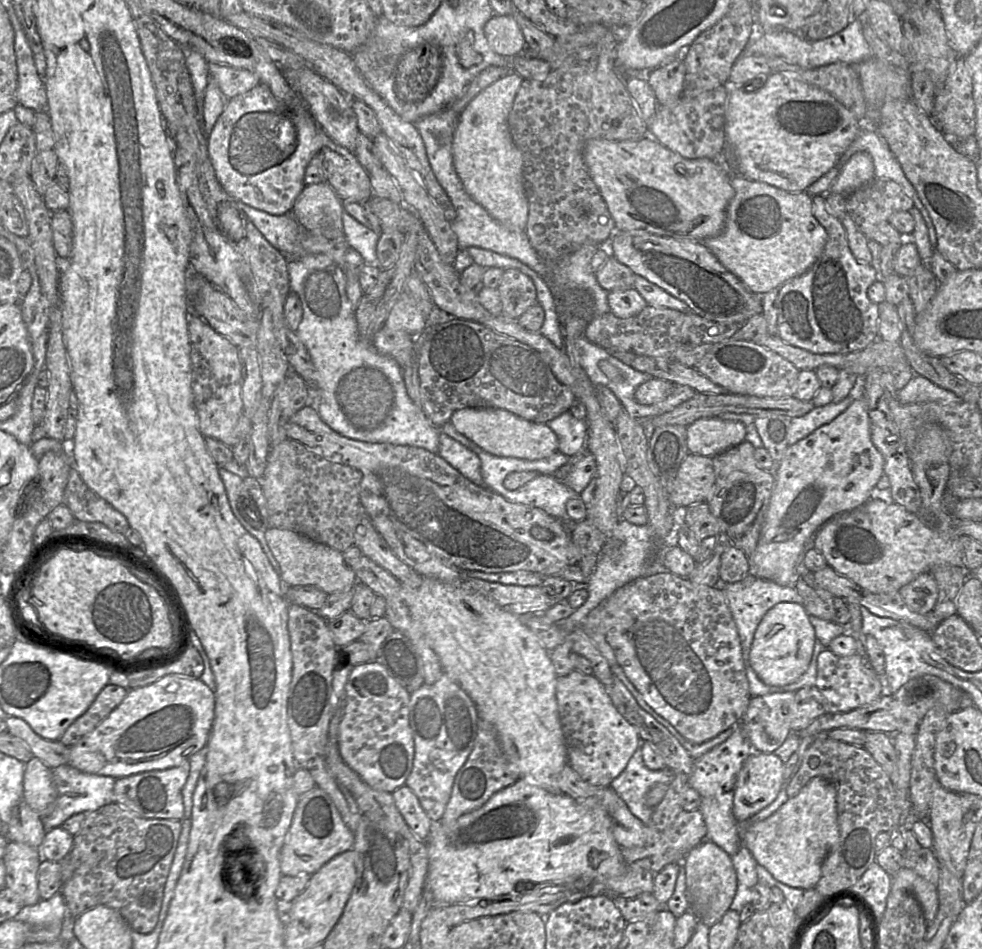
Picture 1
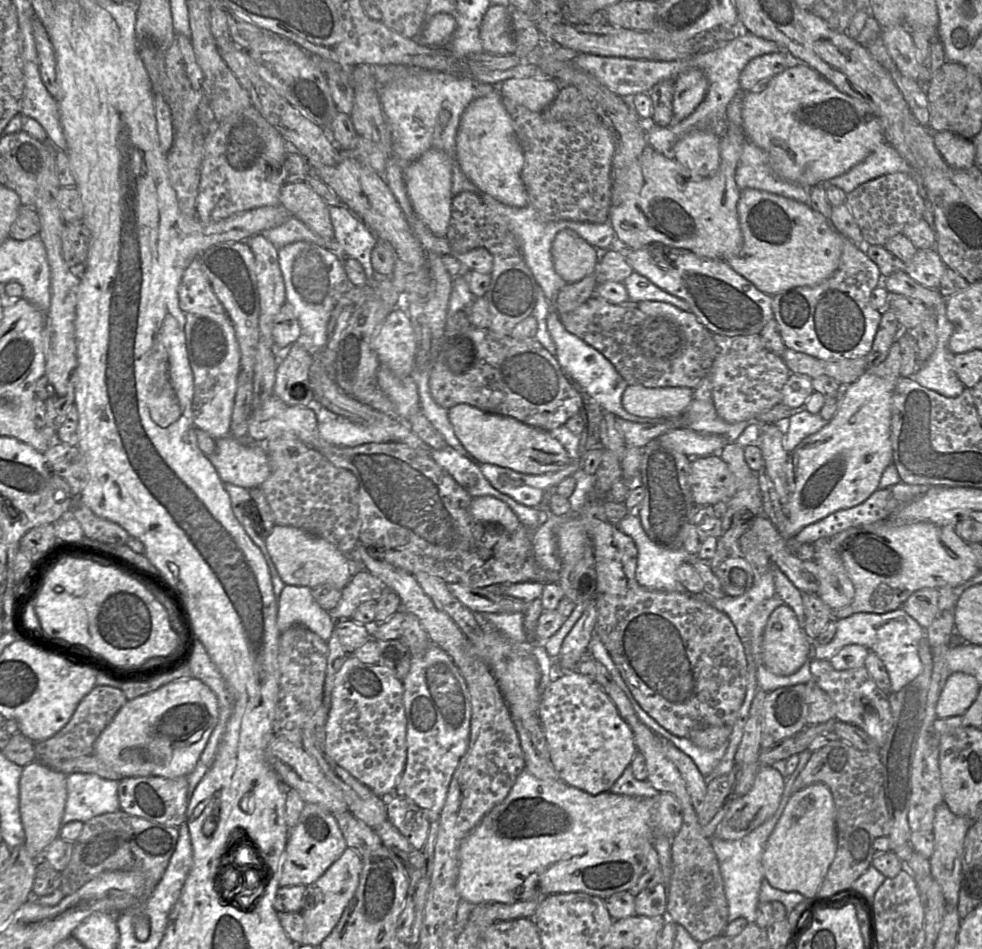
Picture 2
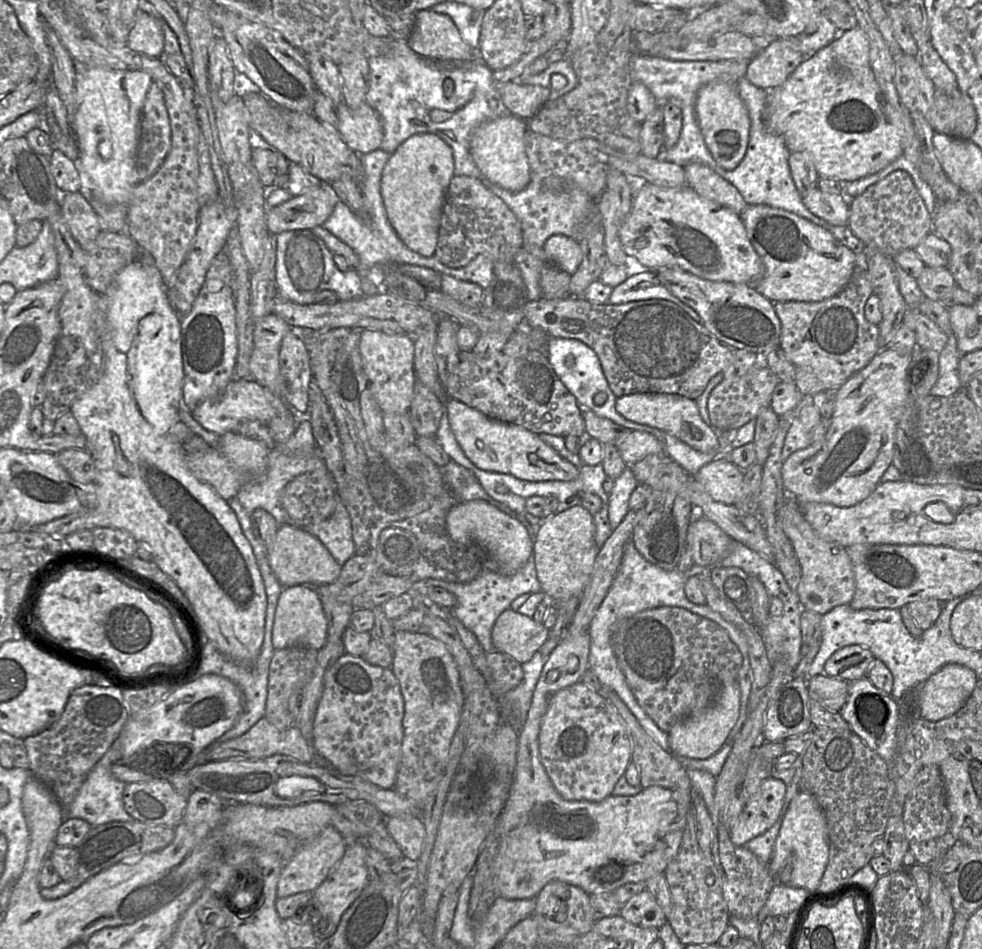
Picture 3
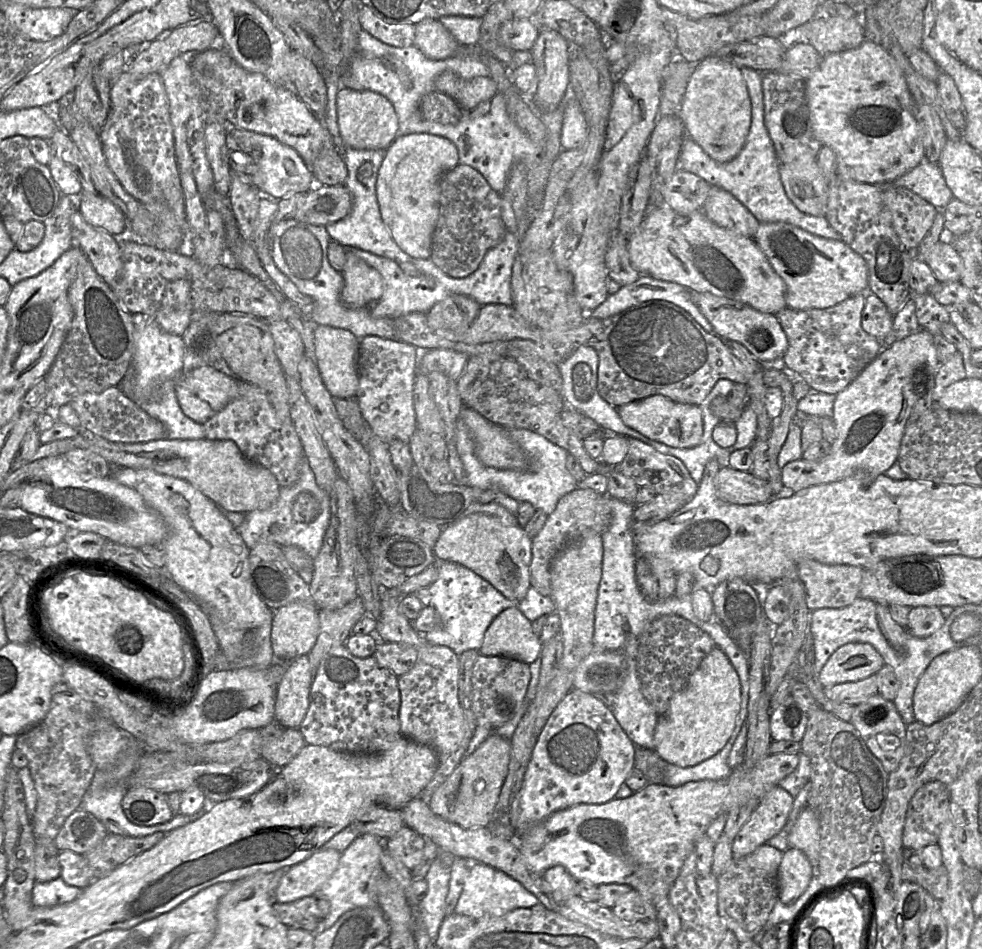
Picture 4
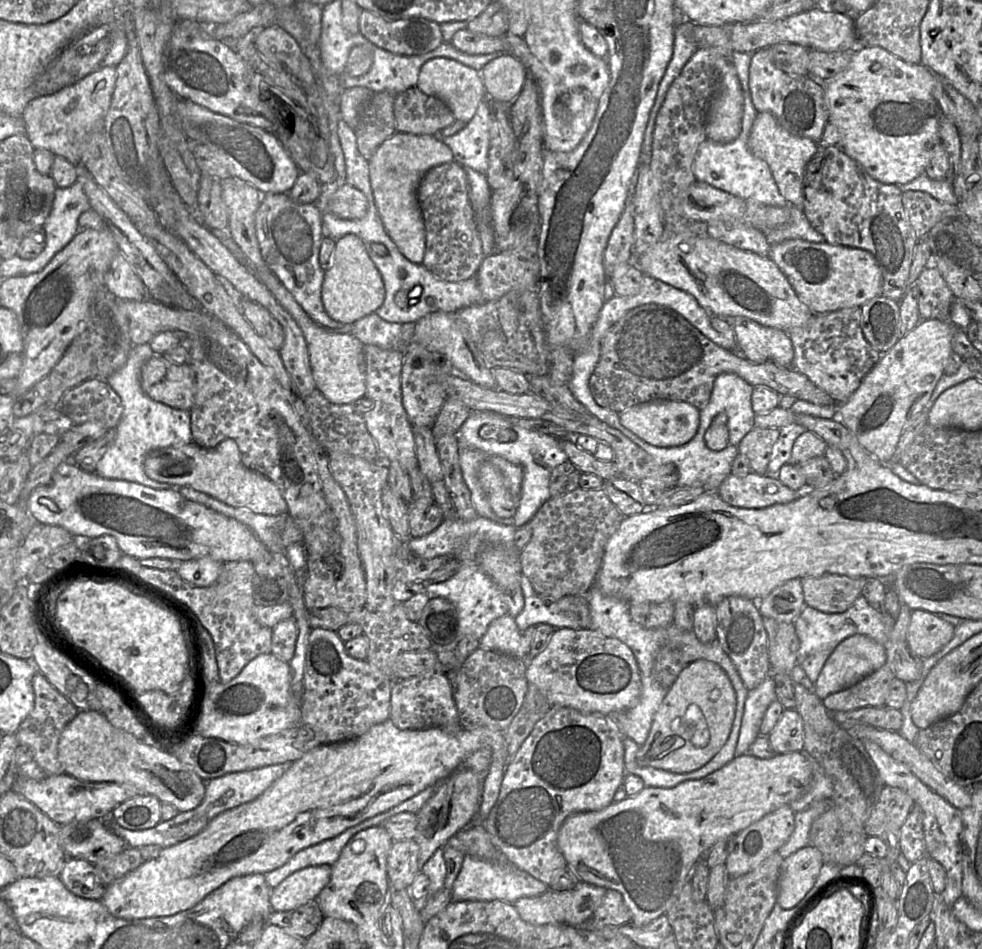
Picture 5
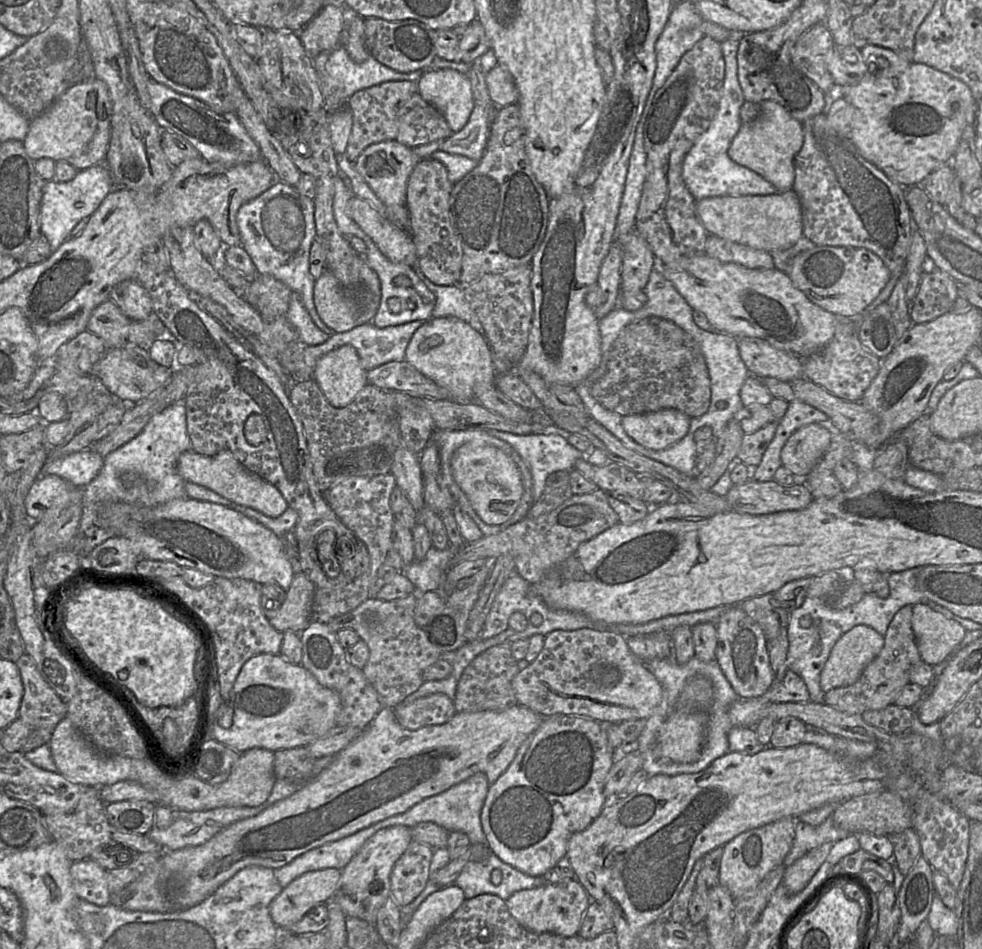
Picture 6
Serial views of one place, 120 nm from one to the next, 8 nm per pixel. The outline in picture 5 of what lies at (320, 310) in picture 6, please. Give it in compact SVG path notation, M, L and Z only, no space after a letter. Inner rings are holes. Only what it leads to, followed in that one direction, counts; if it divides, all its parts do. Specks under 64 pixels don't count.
M353 234L335 240L332 263L325 271L321 289L323 306L329 317L342 324L353 324L375 313L382 305L384 296L381 275L368 256L365 242Z

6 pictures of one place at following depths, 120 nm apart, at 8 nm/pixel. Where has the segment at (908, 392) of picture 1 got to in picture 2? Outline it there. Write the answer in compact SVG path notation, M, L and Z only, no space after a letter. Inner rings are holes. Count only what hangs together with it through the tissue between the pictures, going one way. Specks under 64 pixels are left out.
M945 301L934 310L937 323L937 344L931 357L912 375L914 381L929 390L935 391L948 398L959 396L965 389L958 379L953 366L954 354L949 350L949 339L953 325L946 317Z

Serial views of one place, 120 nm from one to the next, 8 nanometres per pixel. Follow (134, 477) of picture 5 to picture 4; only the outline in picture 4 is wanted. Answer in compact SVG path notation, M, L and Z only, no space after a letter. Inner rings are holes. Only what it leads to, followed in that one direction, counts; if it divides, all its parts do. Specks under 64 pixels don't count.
M174 379L161 382L152 396L135 401L135 403L165 426L166 439L199 440L205 438L203 424L195 422L181 410L175 394Z

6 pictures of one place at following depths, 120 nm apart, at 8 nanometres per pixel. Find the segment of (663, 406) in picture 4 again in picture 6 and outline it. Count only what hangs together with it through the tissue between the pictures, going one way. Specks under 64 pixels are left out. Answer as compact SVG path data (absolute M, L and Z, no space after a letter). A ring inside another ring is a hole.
M667 408L623 416L622 426L640 445L653 450L663 450L688 433L690 419L677 409Z

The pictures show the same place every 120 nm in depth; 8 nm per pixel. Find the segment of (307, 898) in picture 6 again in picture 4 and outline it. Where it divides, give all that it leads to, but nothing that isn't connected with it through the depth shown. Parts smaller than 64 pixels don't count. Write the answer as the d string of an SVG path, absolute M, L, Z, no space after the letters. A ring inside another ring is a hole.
M321 848L304 861L285 870L274 890L273 900L291 903L313 896L336 870L341 853L331 848Z

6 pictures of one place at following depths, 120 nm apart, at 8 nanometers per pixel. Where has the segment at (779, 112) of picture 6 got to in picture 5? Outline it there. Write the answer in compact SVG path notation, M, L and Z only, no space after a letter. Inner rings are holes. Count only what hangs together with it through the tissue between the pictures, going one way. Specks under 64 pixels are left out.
M769 112L758 113L752 125L748 147L756 157L764 160L773 175L781 195L802 210L804 204L803 182L805 168L817 152L818 143L805 137L798 137L785 130Z

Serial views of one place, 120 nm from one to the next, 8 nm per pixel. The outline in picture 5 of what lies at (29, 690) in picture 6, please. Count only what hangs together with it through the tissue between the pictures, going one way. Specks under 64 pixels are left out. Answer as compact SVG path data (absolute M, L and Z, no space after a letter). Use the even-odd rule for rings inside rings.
M39 671L33 676L34 707L21 722L15 733L19 745L28 745L33 750L33 760L43 769L46 776L64 773L58 758L58 743L62 731L76 717L79 710L62 695Z

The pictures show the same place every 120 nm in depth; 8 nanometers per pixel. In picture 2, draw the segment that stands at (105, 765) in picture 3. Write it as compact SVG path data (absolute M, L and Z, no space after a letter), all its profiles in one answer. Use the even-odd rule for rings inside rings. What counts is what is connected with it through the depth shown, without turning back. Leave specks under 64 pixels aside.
M71 773L66 776L66 785L67 799L62 825L74 820L85 823L95 816L120 810L116 780L108 780L94 773Z

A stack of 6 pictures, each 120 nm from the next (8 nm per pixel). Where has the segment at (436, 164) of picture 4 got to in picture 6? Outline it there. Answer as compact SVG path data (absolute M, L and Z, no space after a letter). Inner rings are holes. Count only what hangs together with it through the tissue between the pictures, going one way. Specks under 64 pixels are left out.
M396 139L368 146L354 162L355 169L385 205L385 217L394 225L408 231L410 215L407 208L407 183L420 159Z

